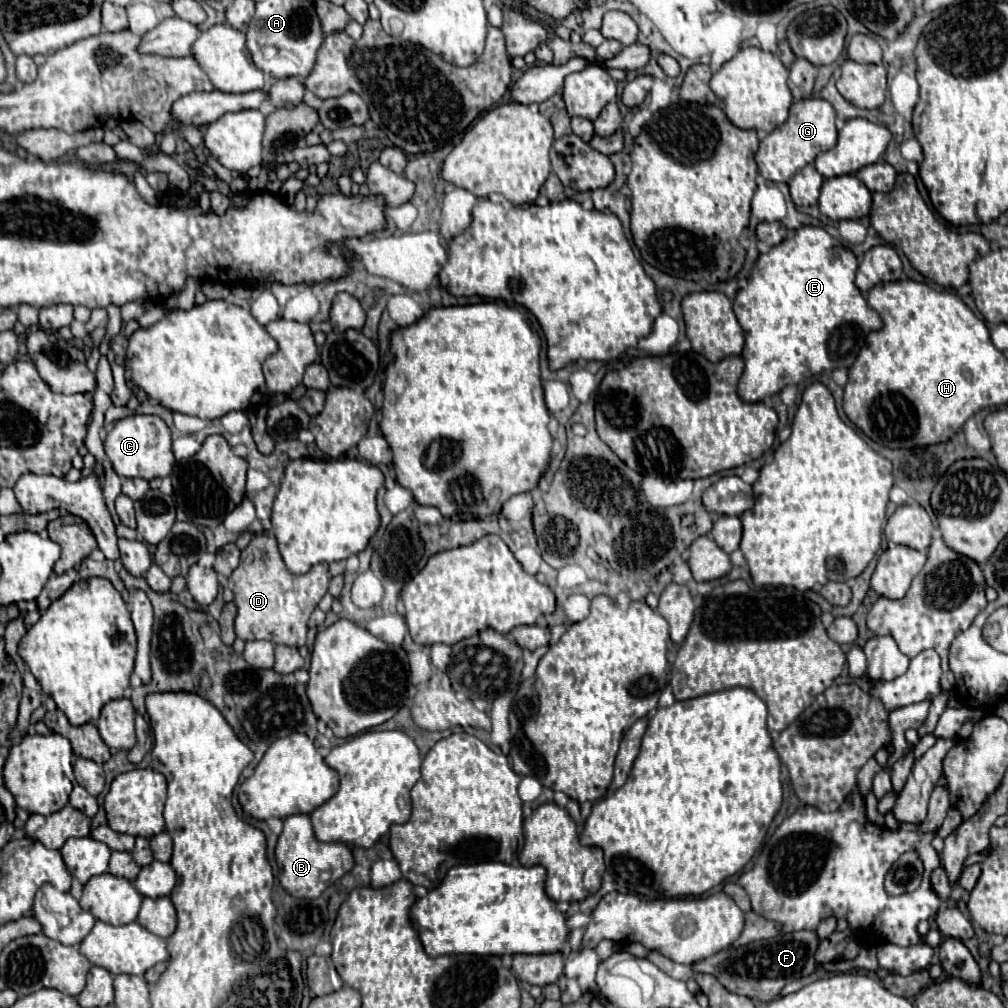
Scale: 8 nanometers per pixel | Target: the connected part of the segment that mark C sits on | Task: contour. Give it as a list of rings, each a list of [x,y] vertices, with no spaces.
[[[132,415],[120,419],[106,435],[104,449],[114,465],[114,471],[120,477],[142,477],[146,481],[152,481],[154,477],[168,477],[176,465],[170,429],[156,415]]]

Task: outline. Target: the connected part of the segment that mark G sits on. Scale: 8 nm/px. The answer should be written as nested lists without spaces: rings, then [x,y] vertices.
[[[804,99],[790,107],[790,117],[784,125],[776,127],[766,139],[760,141],[760,149],[756,153],[756,165],[762,173],[762,177],[770,181],[790,181],[792,175],[796,175],[800,169],[804,169],[808,163],[814,163],[816,155],[830,151],[836,147],[838,129],[836,129],[836,111],[834,107],[824,99]]]

